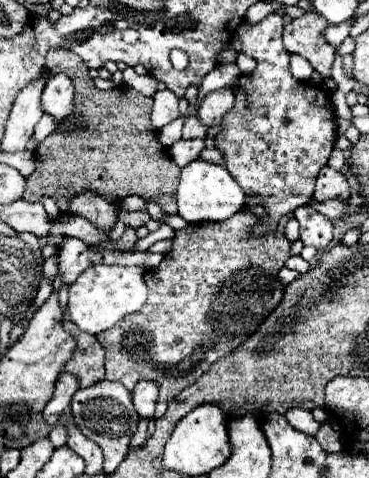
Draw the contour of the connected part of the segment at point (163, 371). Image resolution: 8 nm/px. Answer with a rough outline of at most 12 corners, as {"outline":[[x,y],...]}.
{"outline":[[282,229],[176,231],[100,333],[108,381],[168,401],[282,301]]}

